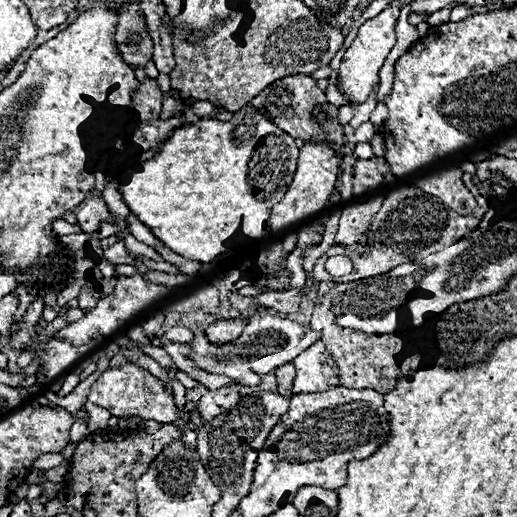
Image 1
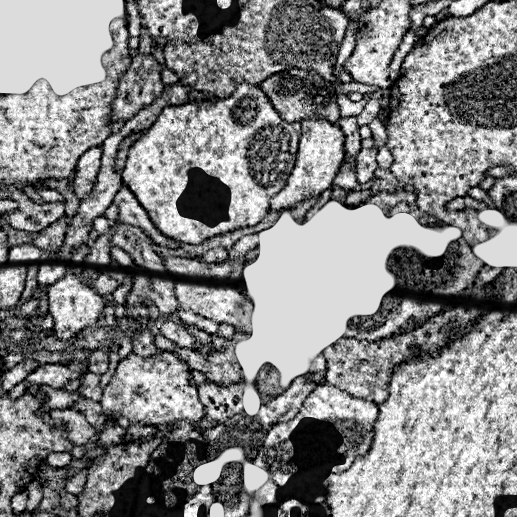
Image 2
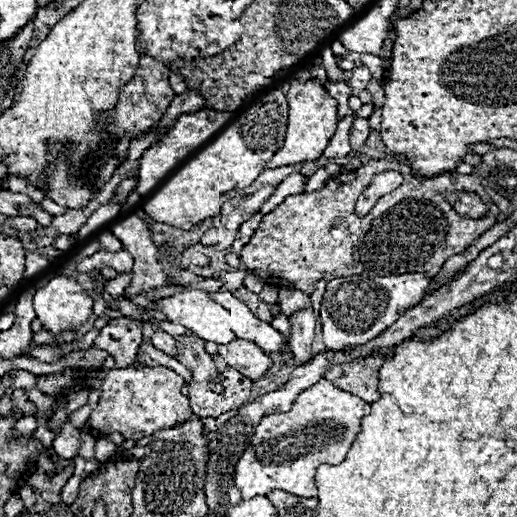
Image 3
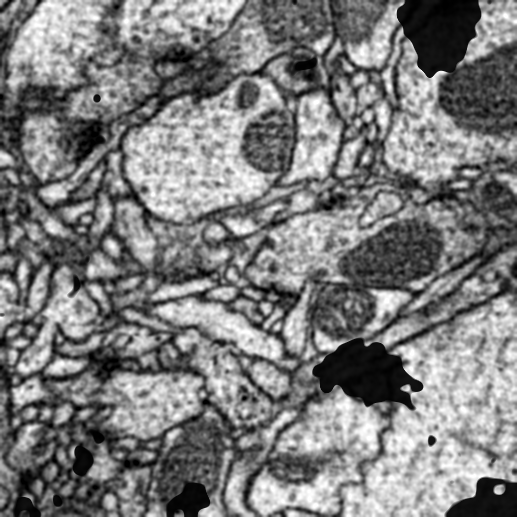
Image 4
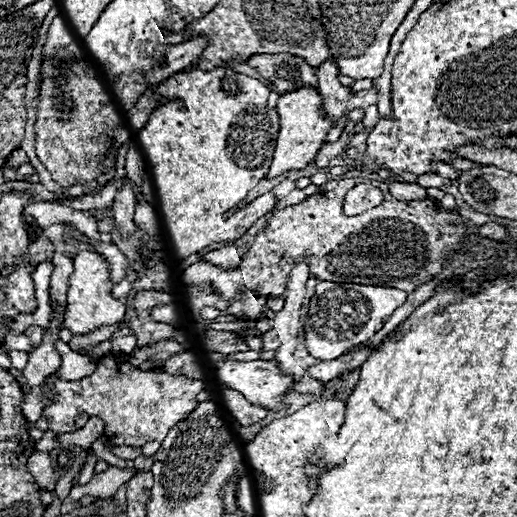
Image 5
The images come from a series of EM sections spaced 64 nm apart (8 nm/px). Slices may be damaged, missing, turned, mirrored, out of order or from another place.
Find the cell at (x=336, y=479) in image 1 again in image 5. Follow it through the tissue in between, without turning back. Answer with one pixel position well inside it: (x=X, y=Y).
(x=266, y=485)

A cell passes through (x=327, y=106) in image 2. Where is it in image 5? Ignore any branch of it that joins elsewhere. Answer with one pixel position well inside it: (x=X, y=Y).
(x=288, y=72)

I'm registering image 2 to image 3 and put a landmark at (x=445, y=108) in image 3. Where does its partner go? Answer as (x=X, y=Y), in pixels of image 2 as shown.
(x=452, y=134)

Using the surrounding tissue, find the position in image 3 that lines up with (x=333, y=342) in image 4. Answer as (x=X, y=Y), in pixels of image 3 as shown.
(x=340, y=339)

